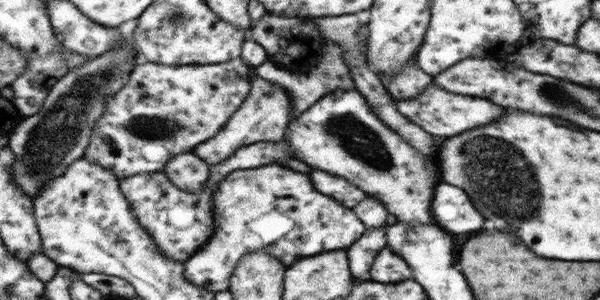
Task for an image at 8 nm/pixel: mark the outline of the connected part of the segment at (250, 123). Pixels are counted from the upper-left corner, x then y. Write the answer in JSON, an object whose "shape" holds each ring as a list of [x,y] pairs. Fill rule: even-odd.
{"shape":[[[260,79],[252,81],[251,91],[244,102],[232,113],[228,122],[205,143],[199,144],[192,152],[209,165],[226,160],[239,148],[262,142],[280,142],[285,137],[287,126],[293,116],[293,104],[289,92],[280,85]]]}

